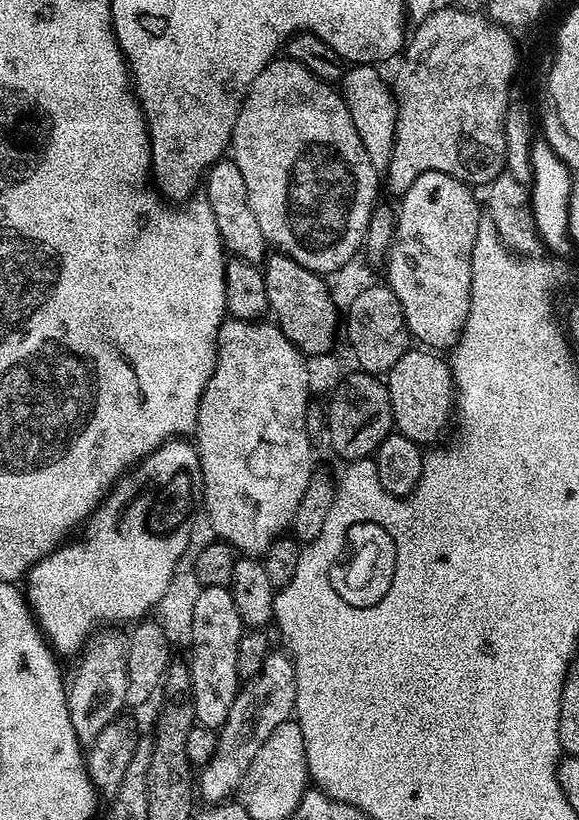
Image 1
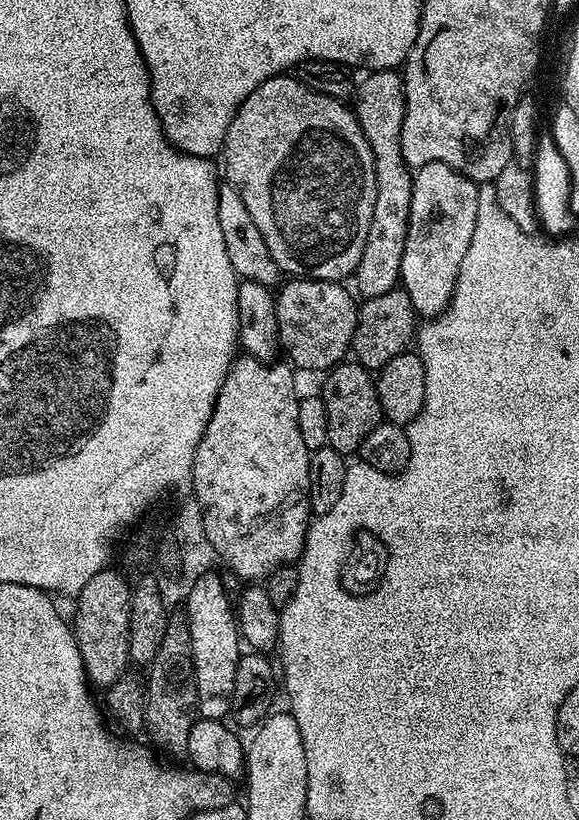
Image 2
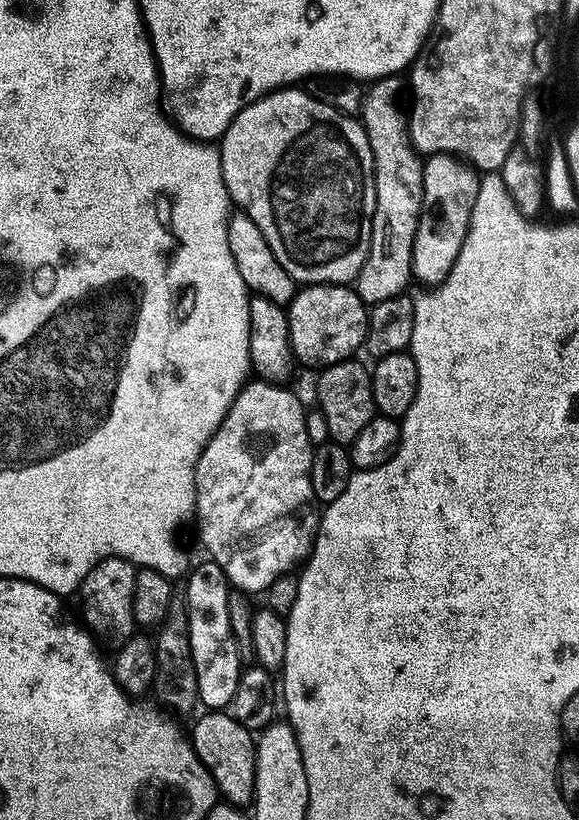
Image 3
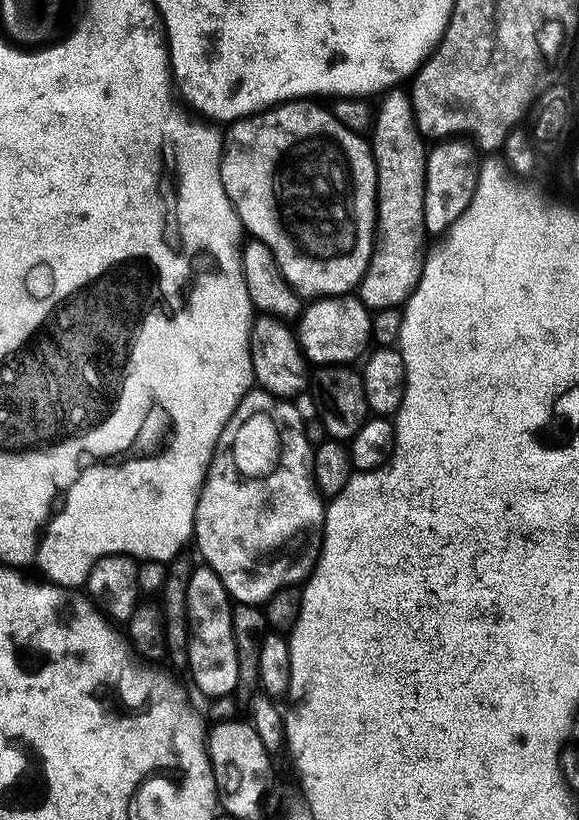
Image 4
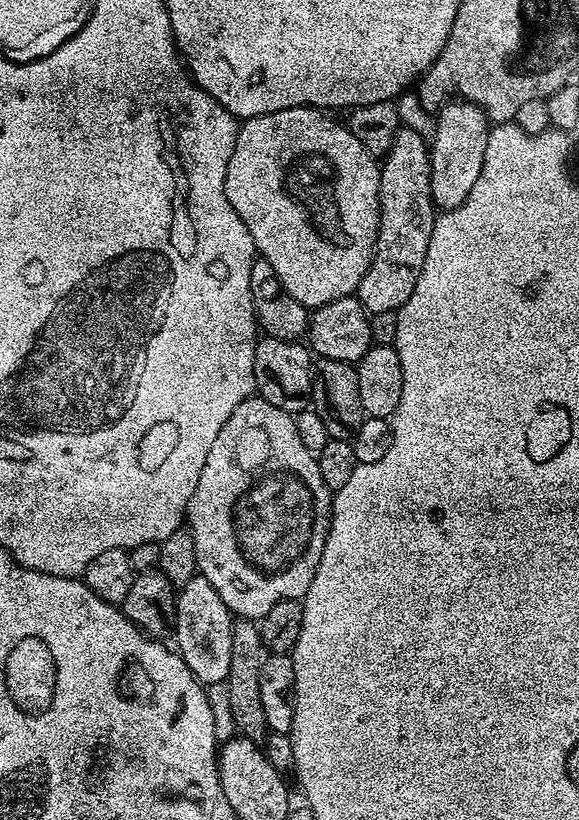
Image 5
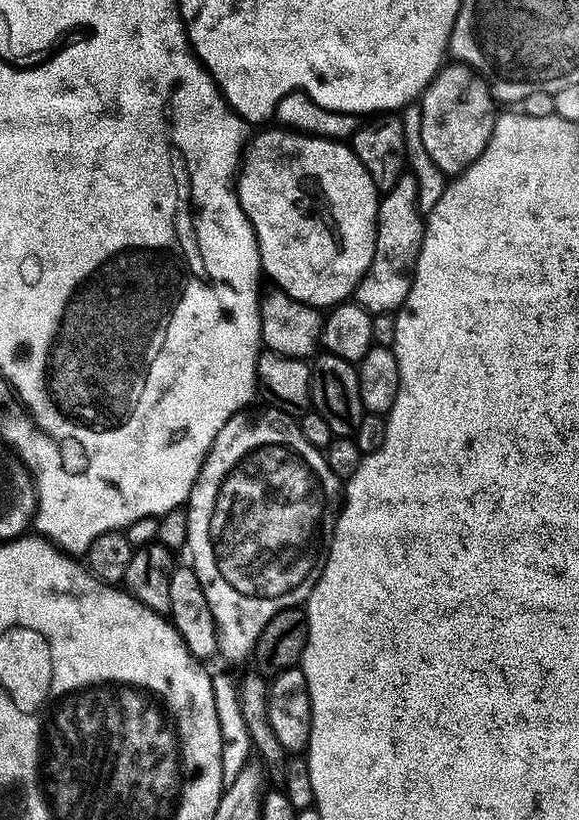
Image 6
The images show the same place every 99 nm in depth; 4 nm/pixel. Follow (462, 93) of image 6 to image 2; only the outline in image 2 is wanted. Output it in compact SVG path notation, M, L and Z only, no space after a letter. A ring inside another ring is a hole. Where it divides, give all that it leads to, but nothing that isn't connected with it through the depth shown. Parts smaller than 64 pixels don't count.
M430 162L415 169L400 284L410 294L417 317L435 318L451 302L462 258L466 258L470 238L474 238L479 197L480 189L474 181L442 162Z

